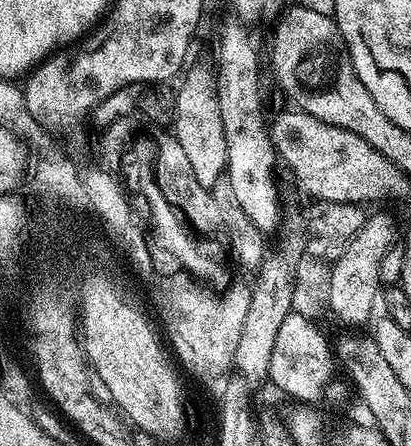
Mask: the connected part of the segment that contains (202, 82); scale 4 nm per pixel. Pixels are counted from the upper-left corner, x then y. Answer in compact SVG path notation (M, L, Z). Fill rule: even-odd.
M191 69L184 74L185 82L182 83L181 89L179 85L175 93L177 118L173 121L171 132L177 138L179 147L183 147L199 183L212 190L220 181L222 184L227 173L227 135L223 135L223 115L219 115L219 99L214 74L204 73L201 69Z

